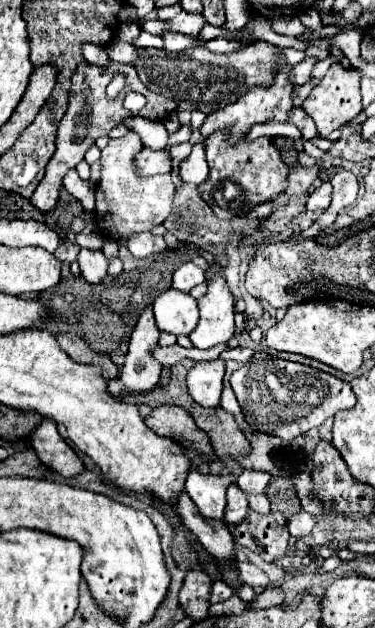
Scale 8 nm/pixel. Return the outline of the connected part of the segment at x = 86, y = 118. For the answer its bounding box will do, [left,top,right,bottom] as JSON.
[29,62,177,212]

